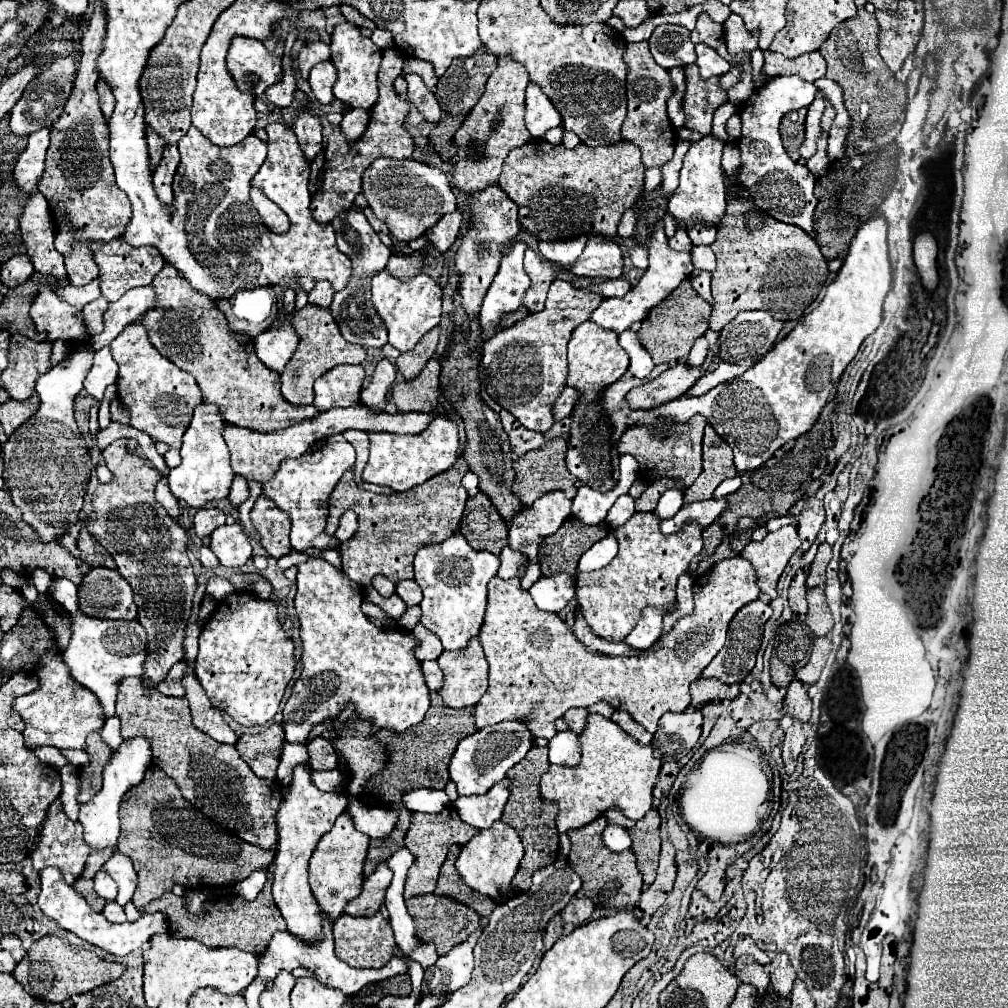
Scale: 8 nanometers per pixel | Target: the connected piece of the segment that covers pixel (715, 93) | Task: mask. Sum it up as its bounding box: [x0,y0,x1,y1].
[682,64,728,134]

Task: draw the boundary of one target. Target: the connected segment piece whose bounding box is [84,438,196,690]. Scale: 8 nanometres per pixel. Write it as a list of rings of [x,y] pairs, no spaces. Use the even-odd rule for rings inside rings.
[[[122,438],[102,452],[108,470],[112,472],[112,480],[96,488],[92,512],[84,524],[112,554],[118,564],[118,572],[134,590],[138,622],[148,634],[142,684],[152,690],[166,678],[168,670],[184,658],[182,630],[190,618],[196,576],[186,554],[186,530],[172,520],[154,498],[154,486],[162,474],[158,474],[146,458],[132,454],[126,446],[128,440]]]

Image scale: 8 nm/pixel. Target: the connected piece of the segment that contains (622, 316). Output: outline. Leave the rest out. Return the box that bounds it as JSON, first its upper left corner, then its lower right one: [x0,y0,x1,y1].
[592,228,694,334]

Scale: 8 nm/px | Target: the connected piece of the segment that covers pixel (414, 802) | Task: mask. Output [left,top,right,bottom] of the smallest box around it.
[404,790,450,812]

